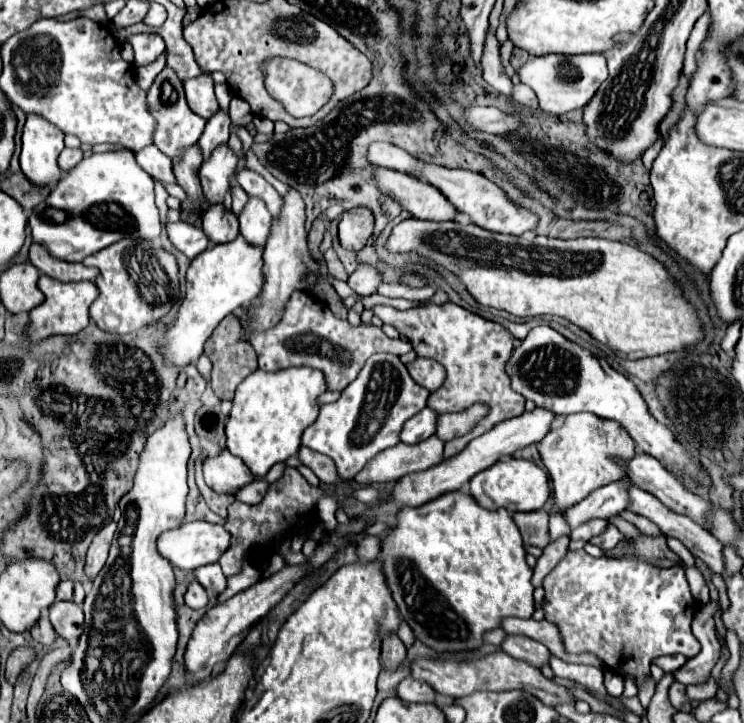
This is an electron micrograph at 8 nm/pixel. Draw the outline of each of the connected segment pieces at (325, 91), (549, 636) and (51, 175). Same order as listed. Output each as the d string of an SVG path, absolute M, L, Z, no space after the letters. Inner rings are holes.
M272 59L266 65L266 89L272 97L276 97L288 113L294 117L308 117L314 115L322 105L328 103L332 95L332 83L324 73L302 65L300 61L290 61L290 59Z
M508 617L508 619L502 619L500 627L506 633L526 635L530 639L536 639L536 641L544 643L550 649L550 653L554 653L556 657L560 657L566 663L584 663L584 665L600 667L600 661L594 655L590 655L590 653L582 653L582 655L570 655L570 653L566 653L564 647L562 647L562 639L560 639L560 633L558 633L556 625L548 623L546 619L544 621L534 621L534 619Z
M30 115L24 125L20 165L22 173L36 187L52 187L60 181L58 155L64 149L64 133L38 115Z

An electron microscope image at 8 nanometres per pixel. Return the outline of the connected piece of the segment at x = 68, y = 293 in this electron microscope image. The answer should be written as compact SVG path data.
M40 275L38 287L44 291L46 301L30 311L30 325L26 331L32 337L32 341L40 341L50 335L76 335L78 331L82 331L88 325L88 321L90 321L88 307L98 297L98 289L92 281L60 283L56 279L50 279L48 275Z

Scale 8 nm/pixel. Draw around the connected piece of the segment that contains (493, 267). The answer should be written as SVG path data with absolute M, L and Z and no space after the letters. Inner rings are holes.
M406 219L392 229L386 243L392 253L418 253L446 271L454 273L466 291L486 307L508 311L516 317L556 315L590 333L596 341L610 347L622 359L642 359L696 345L702 339L702 327L694 307L682 297L680 287L668 277L662 263L642 253L634 245L608 239L552 239L534 233L520 237L486 231L478 225L462 225L456 221Z

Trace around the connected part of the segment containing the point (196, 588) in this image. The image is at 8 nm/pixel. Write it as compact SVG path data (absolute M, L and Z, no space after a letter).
M194 579L194 581L188 585L188 591L186 591L186 595L184 595L184 601L186 601L186 605L192 607L192 609L200 609L200 607L204 607L204 605L208 603L206 589Z

